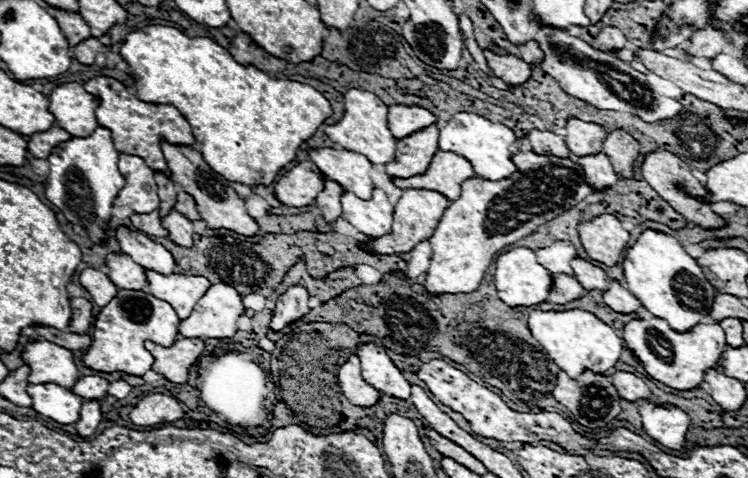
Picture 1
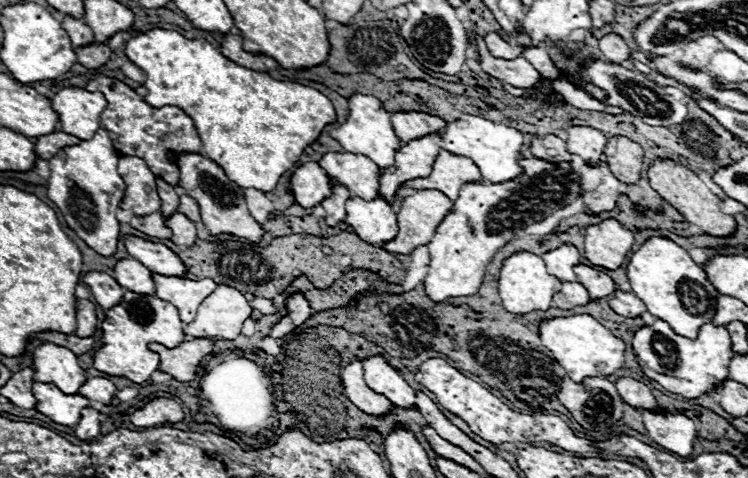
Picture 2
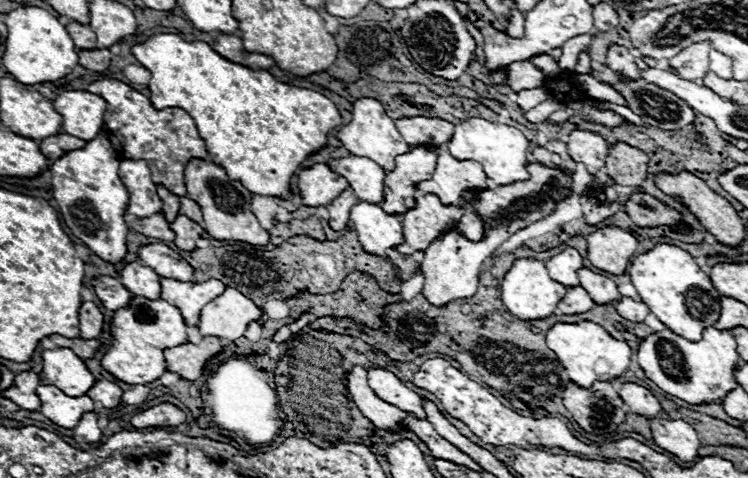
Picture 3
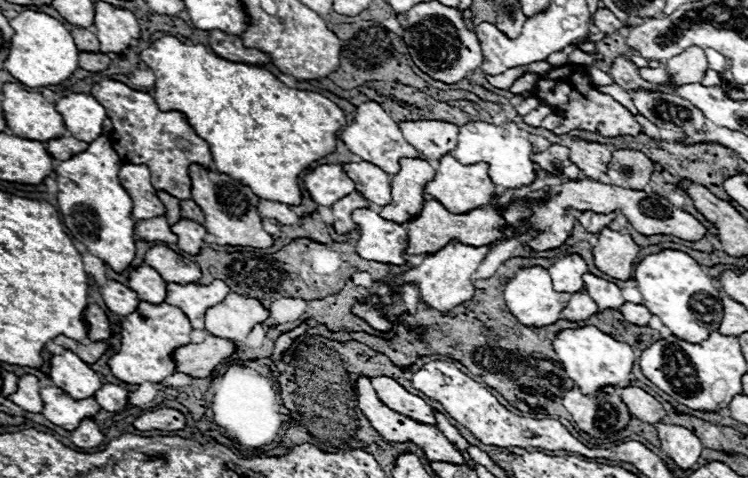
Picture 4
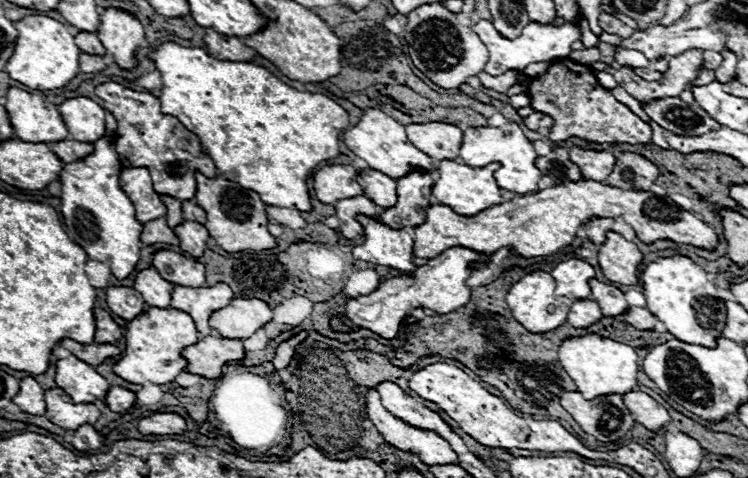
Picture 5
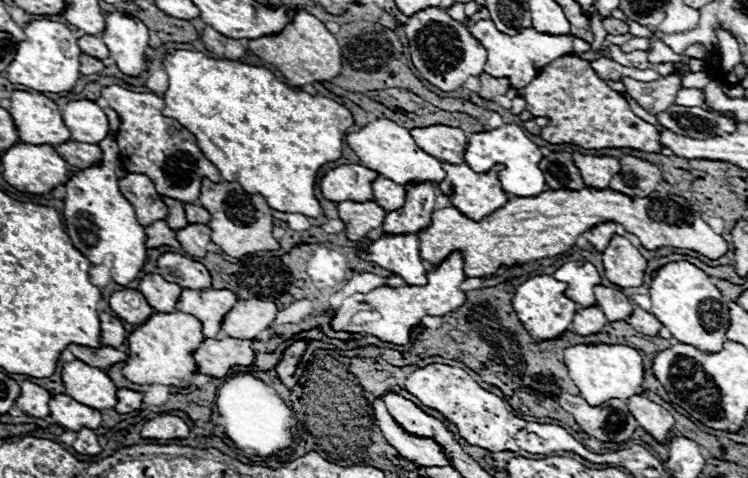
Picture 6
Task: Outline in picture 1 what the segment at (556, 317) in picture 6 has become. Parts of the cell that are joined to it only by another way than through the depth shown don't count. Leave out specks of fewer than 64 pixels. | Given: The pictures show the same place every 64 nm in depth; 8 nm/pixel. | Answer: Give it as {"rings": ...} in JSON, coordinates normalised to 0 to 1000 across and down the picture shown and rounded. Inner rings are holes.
{"rings":[[[693,515],[666,536],[660,565],[660,598],[666,607],[668,628],[674,628],[679,640],[711,640],[733,623],[738,598],[738,573],[717,544],[717,531],[709,519]]]}

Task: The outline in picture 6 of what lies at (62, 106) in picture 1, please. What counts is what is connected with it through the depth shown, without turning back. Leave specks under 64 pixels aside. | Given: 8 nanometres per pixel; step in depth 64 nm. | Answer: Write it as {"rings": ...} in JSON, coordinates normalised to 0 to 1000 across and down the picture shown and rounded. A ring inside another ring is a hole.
{"rings":[[[123,209],[91,213],[83,226],[83,247],[96,280],[96,293],[102,297],[131,301],[144,285],[144,247]]]}

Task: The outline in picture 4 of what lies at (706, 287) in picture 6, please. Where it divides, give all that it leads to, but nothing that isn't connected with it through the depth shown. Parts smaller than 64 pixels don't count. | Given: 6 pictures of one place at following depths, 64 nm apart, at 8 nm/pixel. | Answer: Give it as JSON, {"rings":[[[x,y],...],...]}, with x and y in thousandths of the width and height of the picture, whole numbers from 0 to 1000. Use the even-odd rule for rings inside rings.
{"rings":[[[890,519],[877,531],[866,531],[848,556],[848,577],[853,607],[861,623],[861,640],[877,657],[896,695],[917,715],[939,715],[949,695],[960,690],[965,674],[965,628],[963,611],[955,598],[955,586],[947,582],[944,565],[917,527]]]}

